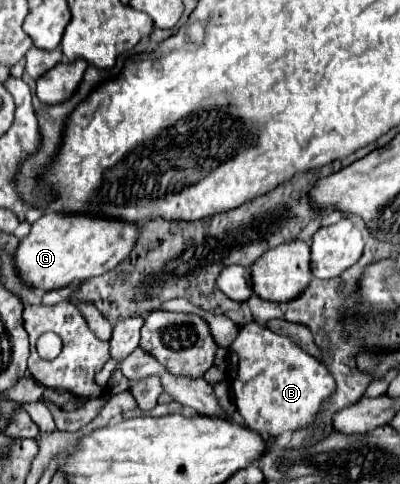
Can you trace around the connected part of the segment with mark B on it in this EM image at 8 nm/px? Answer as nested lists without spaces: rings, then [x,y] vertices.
[[[246,323],[236,341],[230,347],[228,355],[228,373],[230,373],[230,387],[234,393],[234,403],[238,413],[242,415],[244,423],[252,427],[254,431],[260,431],[268,437],[278,437],[284,431],[300,431],[310,427],[316,421],[316,415],[322,409],[322,403],[326,403],[336,393],[336,381],[326,369],[324,363],[316,361],[312,355],[304,353],[294,341],[288,337],[272,333],[268,327],[262,327],[258,323]]]

